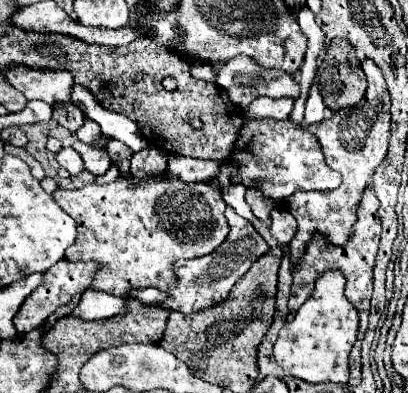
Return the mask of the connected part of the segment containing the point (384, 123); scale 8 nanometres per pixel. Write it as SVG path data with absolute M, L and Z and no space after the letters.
M368 57L362 59L362 69L368 79L368 89L366 95L362 97L360 103L354 107L340 109L332 115L332 119L308 125L306 129L314 133L322 145L326 163L342 173L342 185L334 191L298 191L290 195L286 201L280 203L282 209L290 211L298 219L298 231L294 239L290 241L290 259L292 259L292 269L296 269L296 263L300 255L304 253L306 243L310 241L314 231L320 231L326 235L326 239L334 245L342 245L348 241L350 229L356 221L356 211L360 205L362 191L370 183L374 171L380 167L380 163L386 159L388 151L388 139L390 139L390 93L386 89L386 81L382 77L382 71L374 61L368 61Z

